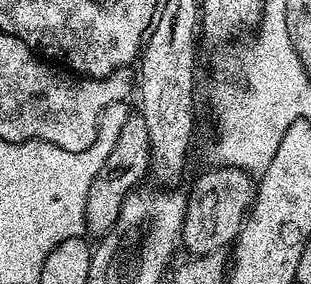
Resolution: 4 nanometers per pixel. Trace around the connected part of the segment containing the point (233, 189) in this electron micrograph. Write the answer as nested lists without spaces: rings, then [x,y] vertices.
[[[230,165],[212,167],[193,181],[187,192],[185,218],[181,228],[181,245],[189,248],[190,254],[203,254],[224,250],[237,240],[237,232],[253,207],[255,181],[250,174]]]

